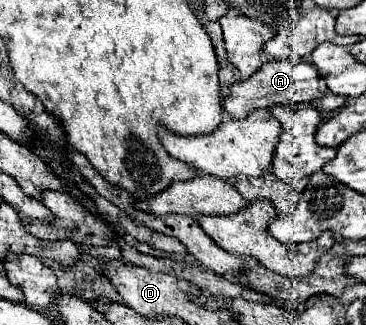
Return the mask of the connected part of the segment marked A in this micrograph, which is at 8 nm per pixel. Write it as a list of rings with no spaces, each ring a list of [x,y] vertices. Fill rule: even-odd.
[[[290,59],[280,61],[268,61],[258,71],[250,75],[246,81],[238,81],[230,85],[226,97],[224,97],[224,111],[234,119],[244,119],[254,109],[266,109],[272,105],[296,105],[296,103],[310,103],[316,97],[324,97],[328,91],[324,79],[320,79],[320,73],[312,63],[300,61],[292,63]]]

